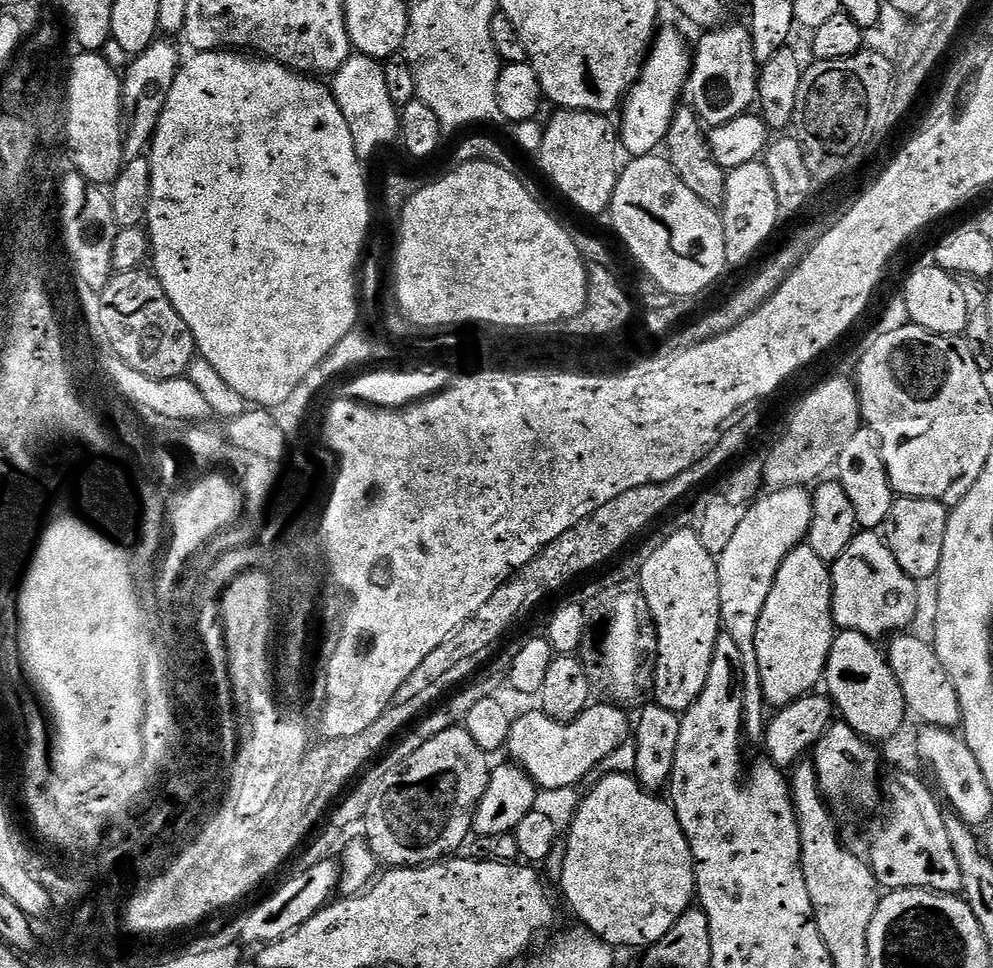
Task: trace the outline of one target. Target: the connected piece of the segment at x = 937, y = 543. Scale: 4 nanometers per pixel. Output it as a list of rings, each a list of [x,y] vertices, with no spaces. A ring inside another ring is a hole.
[[[900,496],[886,525],[886,543],[898,566],[914,581],[931,581],[942,562],[942,542],[946,542],[949,509],[936,500]]]

